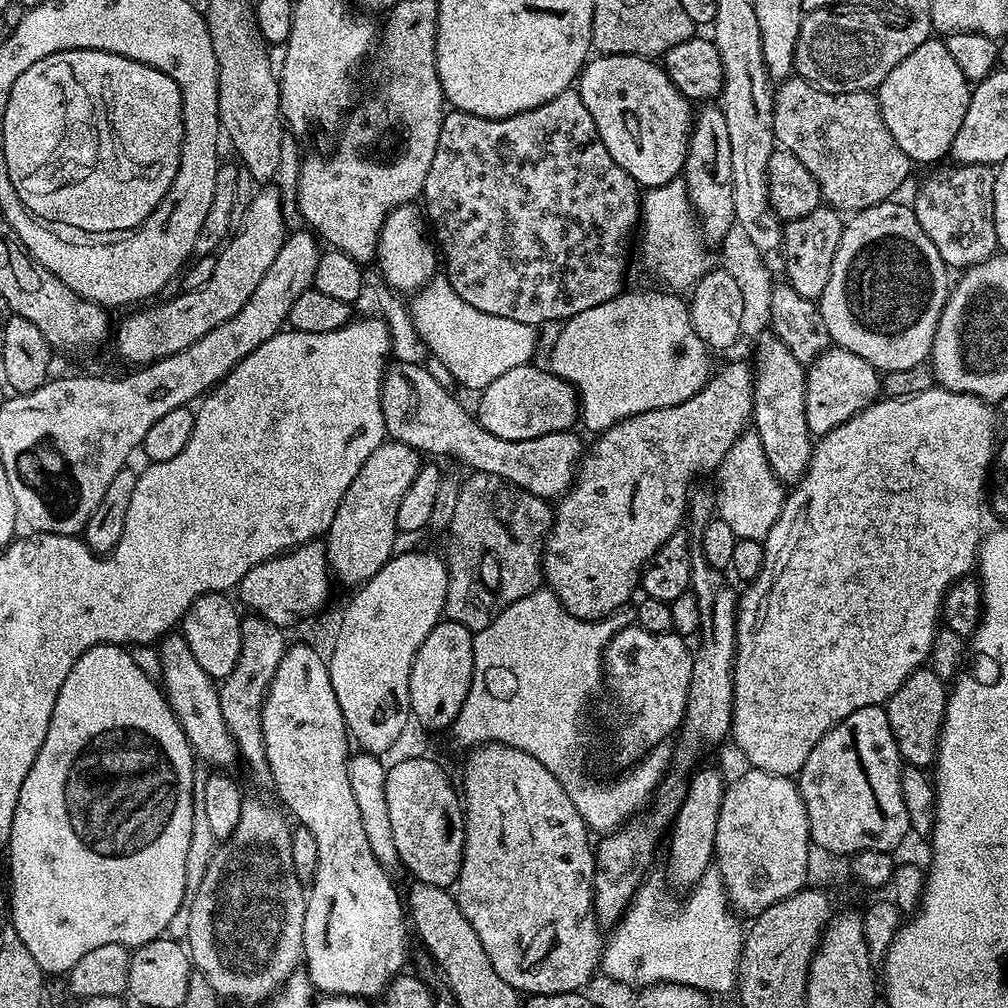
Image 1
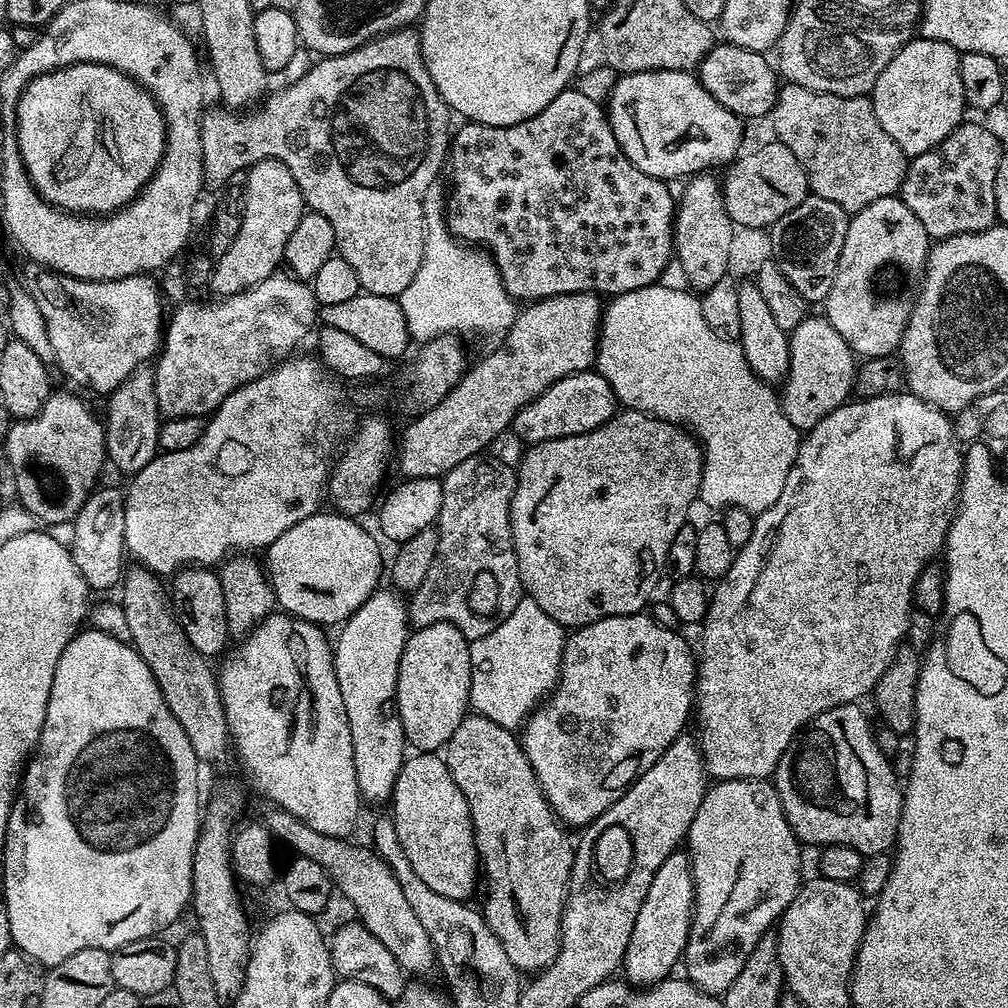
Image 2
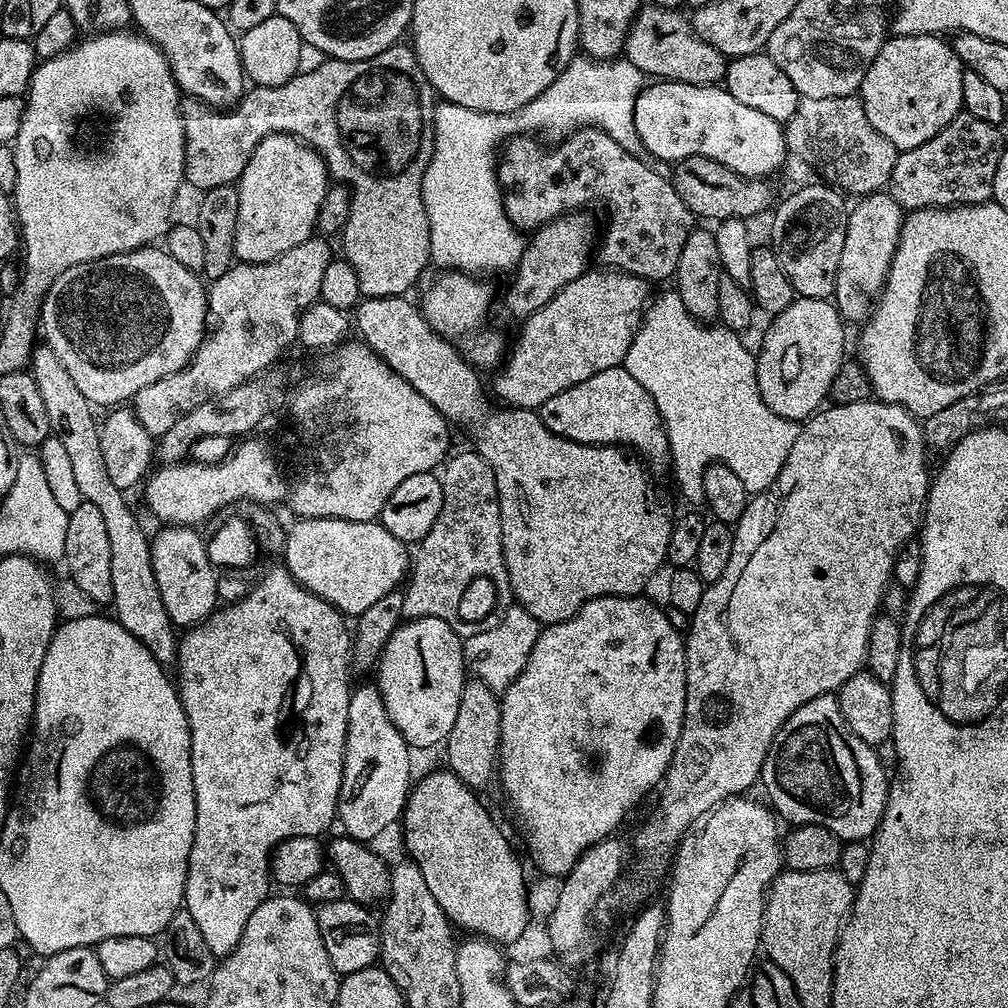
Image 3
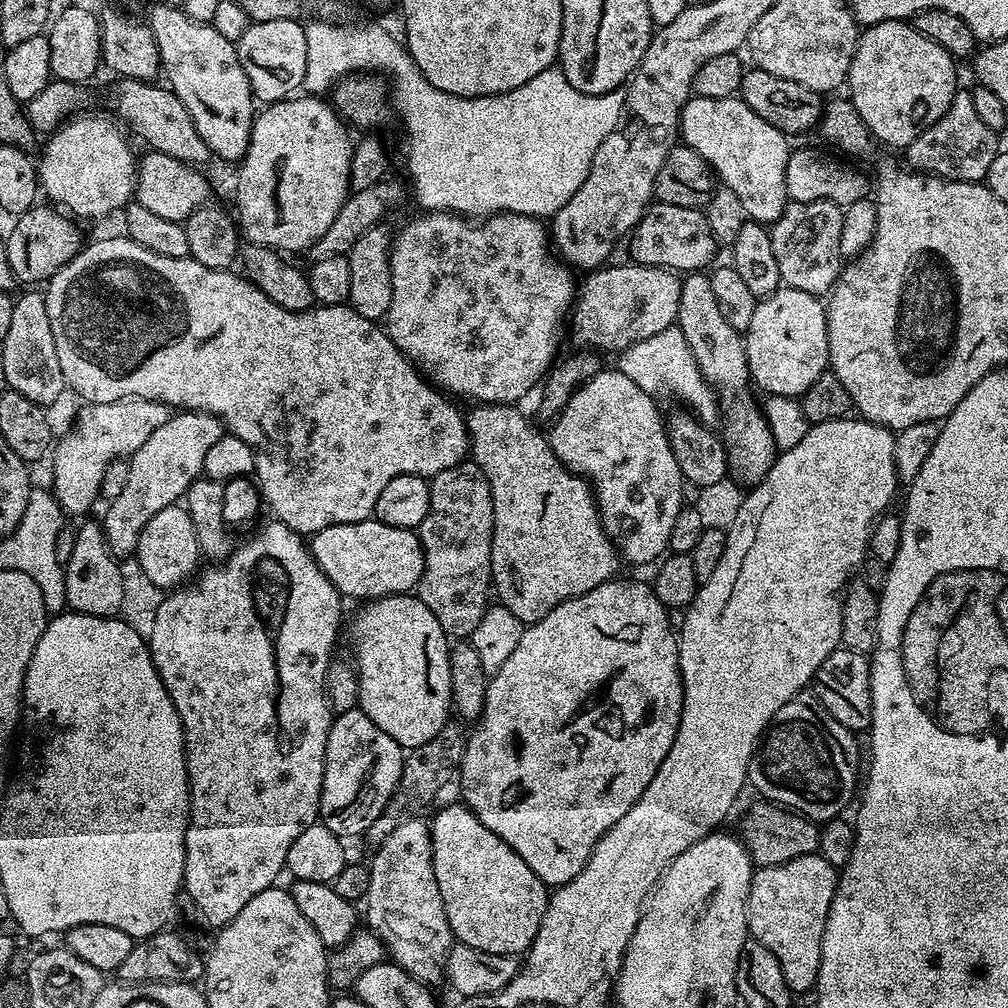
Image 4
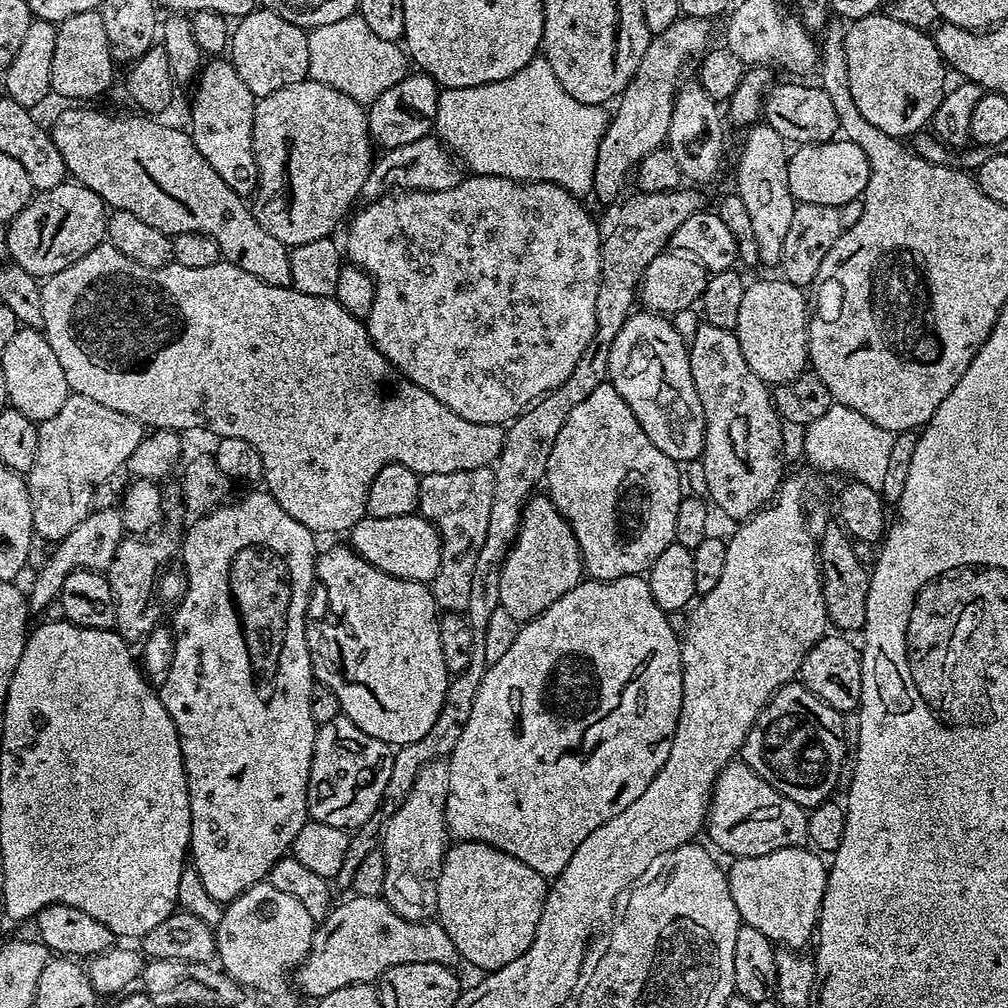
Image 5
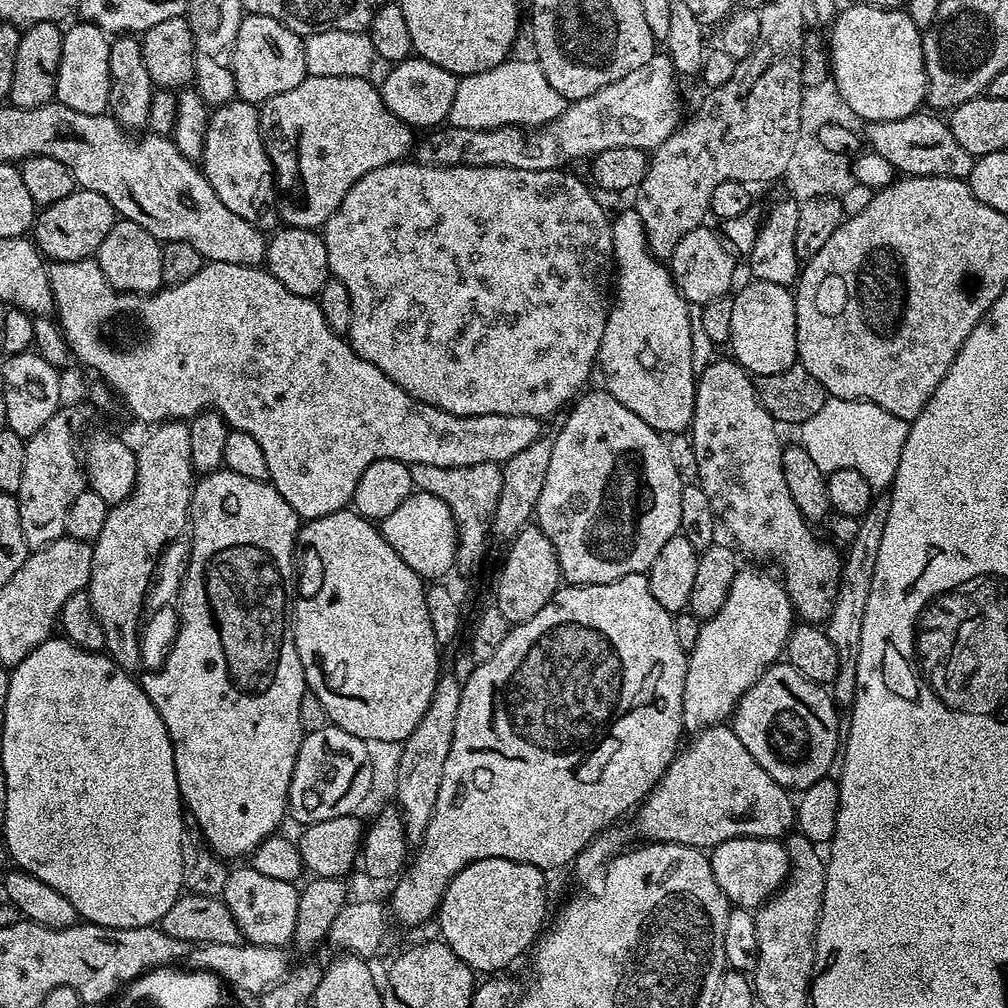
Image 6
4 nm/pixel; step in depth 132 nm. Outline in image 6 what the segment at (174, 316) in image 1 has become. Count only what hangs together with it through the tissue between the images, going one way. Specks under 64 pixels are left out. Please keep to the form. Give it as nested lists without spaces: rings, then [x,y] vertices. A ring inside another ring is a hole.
[[[305,76],[294,90],[286,90],[286,94],[274,94],[274,98],[265,100],[259,105],[260,133],[264,139],[264,149],[272,160],[272,170],[276,173],[276,187],[278,189],[278,216],[289,228],[311,228],[313,230],[323,229],[324,223],[342,206],[342,198],[350,194],[350,186],[358,182],[370,170],[378,170],[387,164],[395,164],[403,161],[407,152],[411,153],[414,148],[414,130],[406,122],[399,120],[390,110],[386,110],[386,102],[382,102],[379,87],[375,83],[371,84],[371,79],[363,76]]]

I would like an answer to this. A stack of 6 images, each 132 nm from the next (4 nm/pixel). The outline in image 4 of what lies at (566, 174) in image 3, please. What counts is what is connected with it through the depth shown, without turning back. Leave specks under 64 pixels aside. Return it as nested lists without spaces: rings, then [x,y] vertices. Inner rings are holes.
[[[659,202],[653,203],[640,223],[632,229],[627,244],[628,252],[632,255],[629,257],[635,263],[668,268],[677,274],[691,274],[707,269],[718,251],[716,239],[708,225],[708,217],[701,209]]]

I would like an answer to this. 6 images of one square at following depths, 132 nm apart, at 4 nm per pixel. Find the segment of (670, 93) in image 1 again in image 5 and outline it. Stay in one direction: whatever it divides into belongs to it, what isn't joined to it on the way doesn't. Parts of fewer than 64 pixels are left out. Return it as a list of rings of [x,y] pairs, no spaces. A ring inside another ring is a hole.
[[[760,122],[751,129],[740,148],[740,157],[736,160],[735,195],[742,198],[746,211],[750,213],[750,222],[754,226],[754,238],[758,242],[760,264],[779,265],[782,258],[782,242],[786,242],[786,233],[790,221],[794,219],[794,210],[798,201],[790,194],[788,181],[789,149],[783,138],[767,124]]]

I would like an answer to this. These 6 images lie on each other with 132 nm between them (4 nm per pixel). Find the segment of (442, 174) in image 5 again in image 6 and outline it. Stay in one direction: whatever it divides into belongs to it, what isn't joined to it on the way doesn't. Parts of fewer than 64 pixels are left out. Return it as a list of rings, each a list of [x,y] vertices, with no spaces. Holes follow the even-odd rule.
[[[654,54],[646,64],[638,66],[638,70],[630,70],[626,78],[618,78],[618,82],[610,82],[610,86],[602,86],[602,90],[594,90],[586,98],[565,103],[562,114],[549,124],[541,124],[527,131],[518,124],[502,126],[501,128],[487,128],[486,130],[470,130],[469,128],[453,128],[440,126],[429,131],[424,141],[417,143],[414,148],[419,163],[432,164],[435,168],[449,168],[455,164],[489,168],[502,166],[503,168],[517,168],[518,170],[560,170],[571,160],[578,160],[582,156],[591,158],[602,150],[618,150],[618,146],[627,148],[642,148],[654,150],[670,134],[675,132],[682,123],[680,116],[680,88],[676,85],[678,73],[672,65],[672,59],[666,54]]]

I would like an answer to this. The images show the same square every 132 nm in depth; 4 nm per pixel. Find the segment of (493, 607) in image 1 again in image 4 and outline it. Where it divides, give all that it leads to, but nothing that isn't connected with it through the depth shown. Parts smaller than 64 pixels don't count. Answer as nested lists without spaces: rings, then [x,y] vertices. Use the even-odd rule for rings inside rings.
[[[461,462],[431,477],[428,489],[430,508],[418,529],[424,551],[424,573],[418,585],[418,595],[422,602],[426,602],[430,614],[438,618],[447,636],[468,638],[474,629],[480,627],[482,614],[490,606],[490,593],[493,591],[490,550],[494,530],[494,502],[490,494],[490,482],[475,462]]]

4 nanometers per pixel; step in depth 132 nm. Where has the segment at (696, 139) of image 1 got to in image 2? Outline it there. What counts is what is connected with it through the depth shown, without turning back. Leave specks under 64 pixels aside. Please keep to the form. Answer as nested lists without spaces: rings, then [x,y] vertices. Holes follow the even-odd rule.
[[[696,174],[687,181],[684,193],[679,193],[676,206],[676,223],[672,225],[674,260],[688,279],[687,287],[703,290],[714,286],[722,277],[729,275],[730,240],[732,220],[726,214],[724,190],[719,179],[712,174]]]

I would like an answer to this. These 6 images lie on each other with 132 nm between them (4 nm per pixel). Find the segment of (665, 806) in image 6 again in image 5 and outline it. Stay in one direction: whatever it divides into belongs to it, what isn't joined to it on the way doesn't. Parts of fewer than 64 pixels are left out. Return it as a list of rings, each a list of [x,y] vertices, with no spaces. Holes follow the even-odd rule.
[[[733,759],[716,776],[716,785],[712,787],[712,803],[708,806],[706,836],[712,839],[713,849],[721,848],[728,858],[754,858],[758,854],[774,854],[774,850],[783,848],[802,848],[808,844],[808,812],[798,806],[798,802],[790,802],[786,794],[774,790],[770,782],[766,782],[743,759]]]

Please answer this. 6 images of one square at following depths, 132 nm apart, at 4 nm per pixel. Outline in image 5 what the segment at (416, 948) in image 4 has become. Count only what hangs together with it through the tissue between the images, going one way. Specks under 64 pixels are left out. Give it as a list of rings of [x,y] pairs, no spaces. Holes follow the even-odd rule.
[[[447,759],[435,760],[414,778],[414,786],[406,802],[387,820],[383,827],[382,851],[386,862],[386,886],[383,899],[407,920],[428,922],[436,916],[438,878],[442,874],[446,845],[449,843],[446,826],[446,802],[450,796],[450,770]]]

